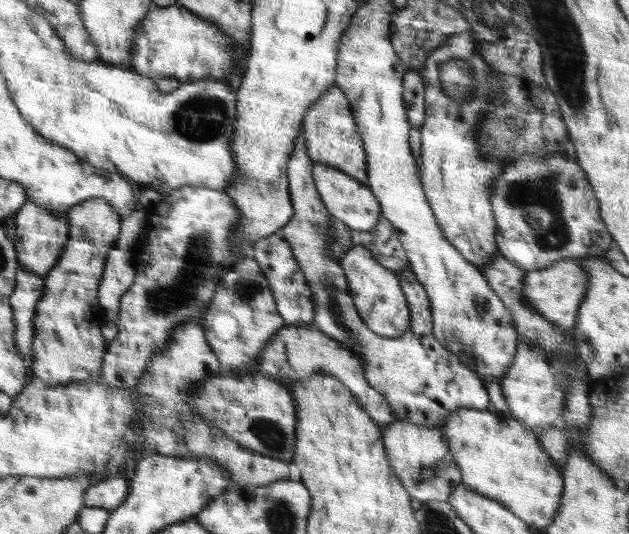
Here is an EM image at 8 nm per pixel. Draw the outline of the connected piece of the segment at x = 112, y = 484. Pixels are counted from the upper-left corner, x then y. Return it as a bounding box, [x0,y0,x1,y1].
[85,476,131,509]

